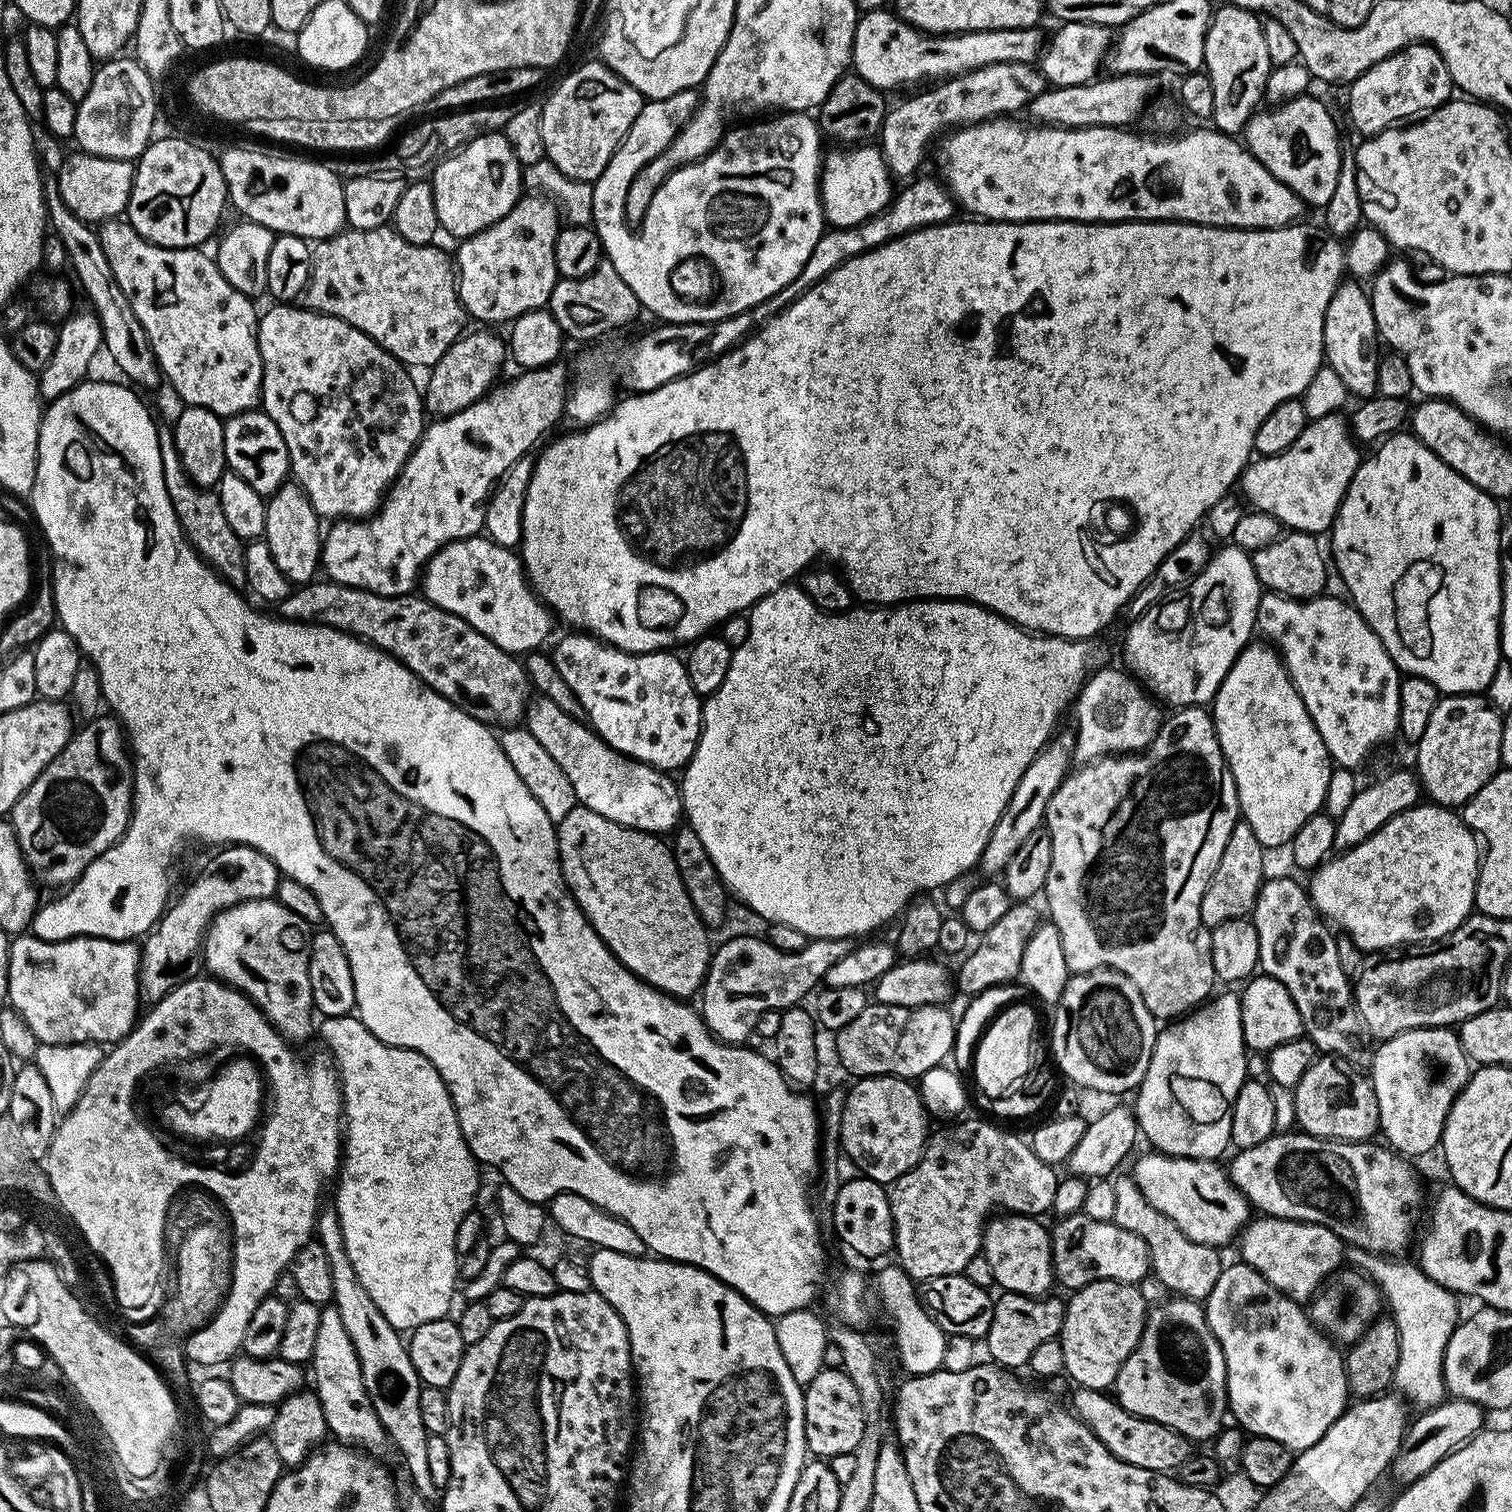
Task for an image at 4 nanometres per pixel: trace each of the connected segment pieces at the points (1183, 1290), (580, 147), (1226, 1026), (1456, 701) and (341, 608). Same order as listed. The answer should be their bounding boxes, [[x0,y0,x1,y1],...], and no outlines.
[[1114,1175,1226,1300],[542,62,645,182],[1134,990,1248,1160],[1414,694,1504,806],[278,578,530,730]]

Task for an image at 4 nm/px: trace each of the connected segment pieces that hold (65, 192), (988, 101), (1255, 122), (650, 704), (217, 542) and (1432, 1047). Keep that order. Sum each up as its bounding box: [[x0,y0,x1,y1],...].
[[56,151,135,224],[878,63,1048,177],[1242,94,1340,206],[551,634,704,774],[159,427,246,590],[1370,1027,1470,1158]]

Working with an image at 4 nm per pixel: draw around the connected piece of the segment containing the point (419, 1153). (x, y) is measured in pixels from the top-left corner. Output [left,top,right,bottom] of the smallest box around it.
[318,1015,481,1330]

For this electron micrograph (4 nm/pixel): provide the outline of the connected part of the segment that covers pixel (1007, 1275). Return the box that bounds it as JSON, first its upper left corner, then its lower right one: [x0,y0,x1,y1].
[982,1214,1054,1296]

